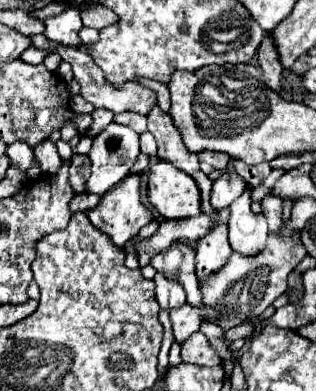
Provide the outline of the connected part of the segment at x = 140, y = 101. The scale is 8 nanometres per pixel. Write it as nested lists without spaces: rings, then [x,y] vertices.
[[[57,46],[55,52],[71,64],[73,68],[73,74],[75,74],[75,80],[79,82],[81,86],[81,96],[91,102],[95,108],[105,108],[105,110],[111,110],[113,114],[121,114],[121,112],[135,112],[135,114],[143,114],[147,116],[153,106],[157,104],[157,94],[137,82],[129,82],[127,86],[121,86],[121,88],[115,88],[115,86],[107,86],[105,78],[103,78],[103,72],[95,66],[95,62],[89,58],[89,54],[83,50],[83,48],[69,48],[69,46]]]

